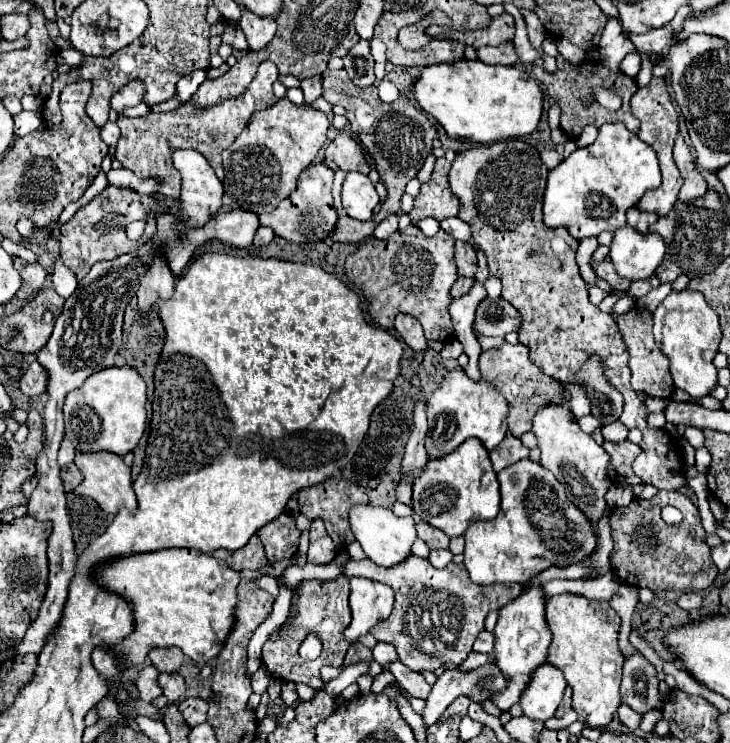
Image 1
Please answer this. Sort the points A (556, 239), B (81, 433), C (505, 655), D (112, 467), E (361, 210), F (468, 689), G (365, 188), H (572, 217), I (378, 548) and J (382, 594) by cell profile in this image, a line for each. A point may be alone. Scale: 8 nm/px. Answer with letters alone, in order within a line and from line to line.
A
B
C
D
E G
F
H
I
J

